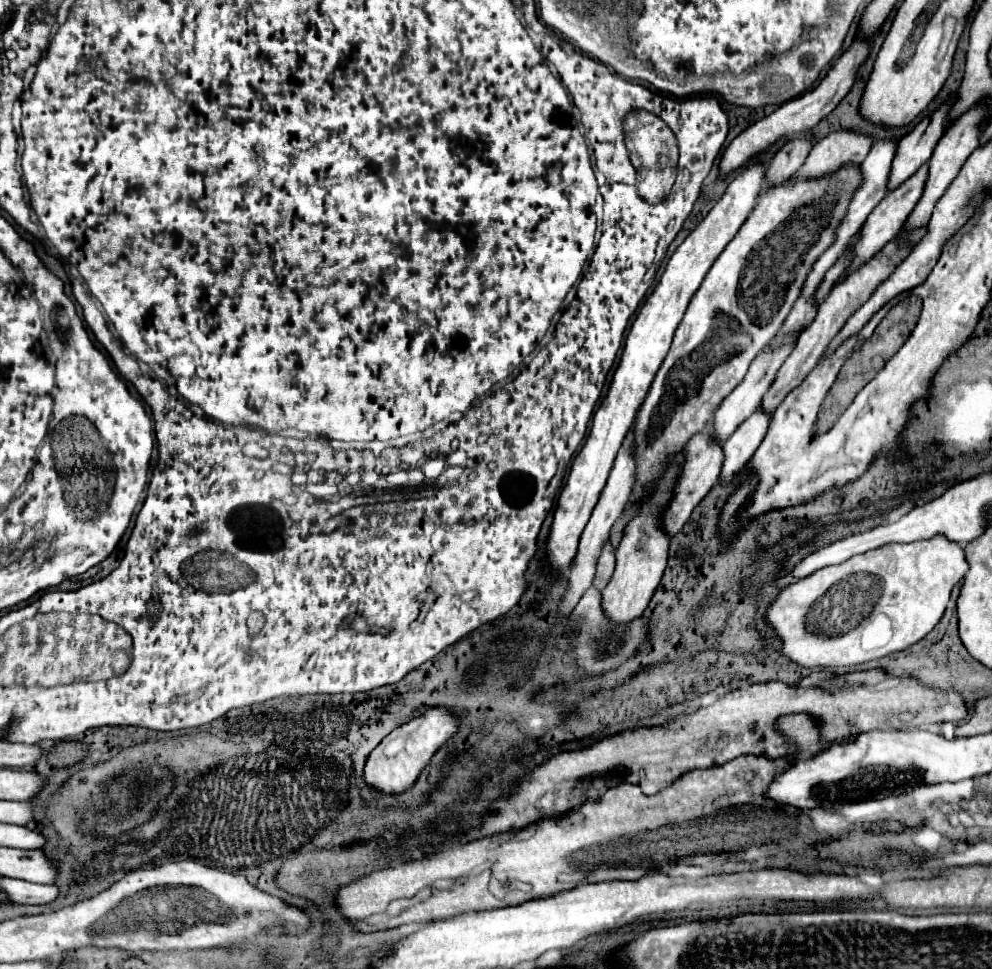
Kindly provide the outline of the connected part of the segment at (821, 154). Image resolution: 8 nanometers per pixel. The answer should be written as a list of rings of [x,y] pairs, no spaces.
[[[840,129],[820,139],[810,151],[806,163],[796,177],[818,177],[826,175],[846,163],[862,163],[872,147],[874,139],[866,133]]]

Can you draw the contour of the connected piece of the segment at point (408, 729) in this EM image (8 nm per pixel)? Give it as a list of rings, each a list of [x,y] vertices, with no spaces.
[[[432,707],[424,715],[412,719],[410,723],[394,729],[388,737],[382,739],[382,743],[370,753],[364,777],[366,781],[382,791],[394,791],[400,793],[418,779],[418,773],[426,767],[430,757],[436,753],[436,749],[444,743],[444,739],[452,737],[458,729],[458,719],[452,715],[446,707]]]

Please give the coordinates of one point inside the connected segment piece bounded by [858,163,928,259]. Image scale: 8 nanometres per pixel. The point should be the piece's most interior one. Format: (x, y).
(888, 218)

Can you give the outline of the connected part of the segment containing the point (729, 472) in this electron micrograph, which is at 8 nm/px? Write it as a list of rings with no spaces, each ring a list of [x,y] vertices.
[[[758,407],[724,443],[724,467],[720,481],[732,481],[732,477],[740,471],[740,467],[754,455],[758,449],[758,443],[766,437],[766,431],[770,427],[772,413]]]

